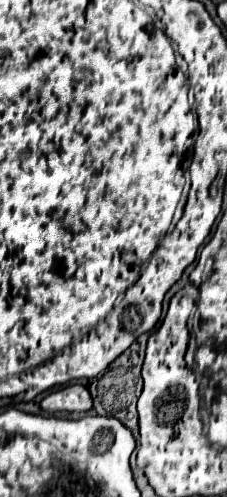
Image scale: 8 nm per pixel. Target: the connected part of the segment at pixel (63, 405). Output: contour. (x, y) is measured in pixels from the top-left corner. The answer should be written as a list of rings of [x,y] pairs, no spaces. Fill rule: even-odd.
[[[72,384],[58,392],[48,394],[40,402],[40,406],[42,410],[48,410],[48,412],[86,412],[92,408],[92,398],[86,386]]]

